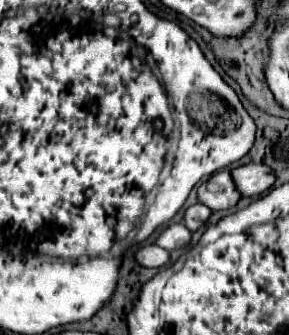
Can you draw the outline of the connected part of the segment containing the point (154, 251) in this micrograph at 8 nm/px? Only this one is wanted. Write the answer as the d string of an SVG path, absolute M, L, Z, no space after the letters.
M146 245L136 253L136 259L144 267L164 267L170 263L170 253L156 245Z

